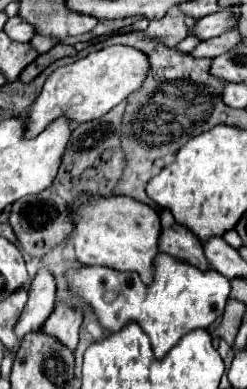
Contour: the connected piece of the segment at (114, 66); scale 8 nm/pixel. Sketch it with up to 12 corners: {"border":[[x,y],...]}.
{"border":[[116,44],[54,70],[26,136],[88,122],[142,86],[150,62]]}

